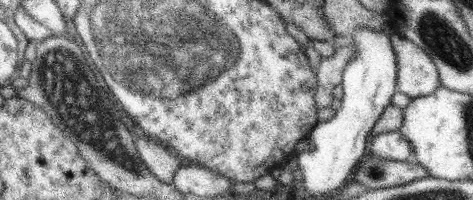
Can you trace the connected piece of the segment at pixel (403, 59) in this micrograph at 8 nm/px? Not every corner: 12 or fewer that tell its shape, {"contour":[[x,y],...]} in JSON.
{"contour":[[397,34],[389,42],[396,90],[435,92],[438,72],[423,49]]}

